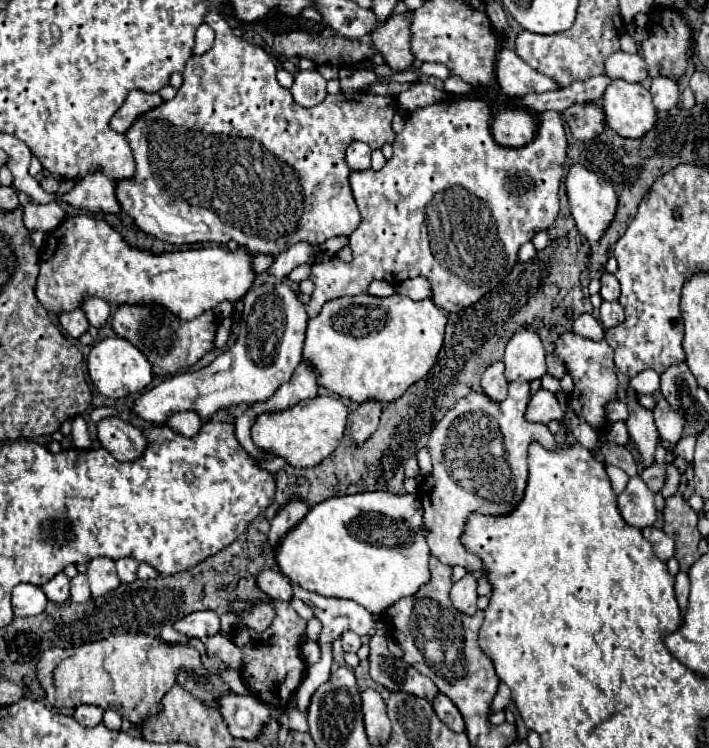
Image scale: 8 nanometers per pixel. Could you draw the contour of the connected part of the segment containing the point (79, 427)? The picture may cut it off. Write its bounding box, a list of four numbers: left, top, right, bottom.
[71,416,91,448]

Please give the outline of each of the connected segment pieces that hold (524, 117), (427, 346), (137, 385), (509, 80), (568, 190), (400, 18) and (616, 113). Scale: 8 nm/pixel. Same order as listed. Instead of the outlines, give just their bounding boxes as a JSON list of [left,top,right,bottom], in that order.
[[493,104,537,148],[303,294,445,404],[87,336,153,398],[495,50,557,96],[565,164,617,240],[371,10,415,72],[603,80,657,138]]

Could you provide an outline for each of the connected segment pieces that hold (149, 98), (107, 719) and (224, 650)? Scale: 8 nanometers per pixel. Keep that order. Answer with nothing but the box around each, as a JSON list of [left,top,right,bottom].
[[109,90,161,132],[103,710,121,730],[201,630,241,670]]

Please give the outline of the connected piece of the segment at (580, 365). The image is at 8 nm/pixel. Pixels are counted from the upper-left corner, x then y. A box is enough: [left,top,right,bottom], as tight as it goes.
[555,332,617,430]

